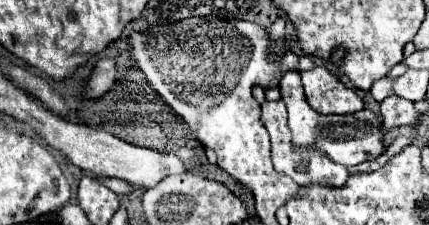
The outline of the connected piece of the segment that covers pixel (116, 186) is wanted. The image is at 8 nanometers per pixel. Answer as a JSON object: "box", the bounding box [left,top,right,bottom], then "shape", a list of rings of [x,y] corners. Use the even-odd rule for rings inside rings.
{"box":[100,178,130,194],"shape":[[[100,178],[100,180],[104,180],[104,184],[106,184],[112,192],[116,192],[116,194],[128,194],[128,192],[130,192],[130,184],[128,184],[128,182],[112,180],[112,178]]]}

